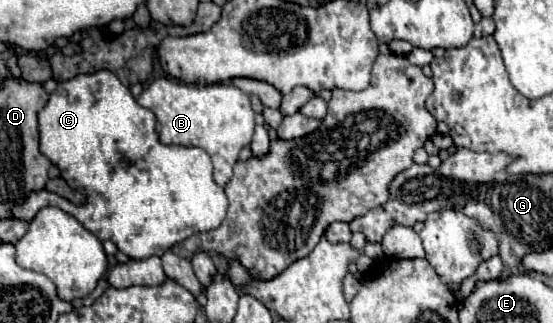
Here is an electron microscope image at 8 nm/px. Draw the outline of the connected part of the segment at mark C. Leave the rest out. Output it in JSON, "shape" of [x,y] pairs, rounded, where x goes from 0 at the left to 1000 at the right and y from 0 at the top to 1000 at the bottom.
{"shape":[[[199,220],[137,232],[101,263],[83,331],[69,350],[72,467],[108,523],[112,554],[166,628],[163,684],[152,690],[177,740],[199,740],[239,802],[293,789],[351,721],[394,709],[412,653],[412,616],[383,554],[383,505],[358,455],[293,449],[282,418],[282,362],[253,331],[235,276]]]}

